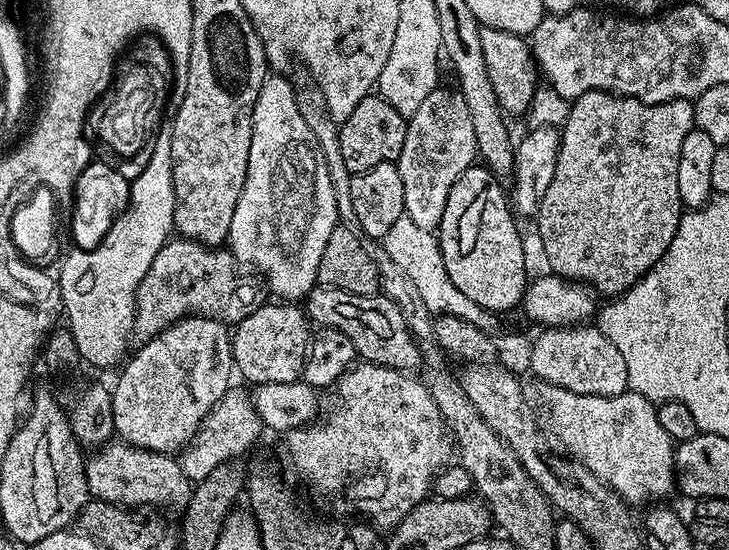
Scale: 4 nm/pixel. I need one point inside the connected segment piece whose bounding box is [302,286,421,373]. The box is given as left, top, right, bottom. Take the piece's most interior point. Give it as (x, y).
(376, 325)

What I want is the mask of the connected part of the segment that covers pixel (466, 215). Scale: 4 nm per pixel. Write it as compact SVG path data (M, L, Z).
M473 166L462 173L450 186L438 237L450 282L486 311L504 314L521 307L530 275L524 265L524 240L516 225L518 220L509 193L500 184L487 166Z

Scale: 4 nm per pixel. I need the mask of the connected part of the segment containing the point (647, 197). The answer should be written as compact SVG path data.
M587 92L571 101L568 119L562 125L560 149L558 150L558 166L554 170L554 178L546 190L546 198L542 198L540 211L534 217L536 228L540 231L540 244L544 247L544 256L553 273L563 280L574 280L577 284L586 284L601 297L616 298L635 288L636 283L644 279L645 274L666 254L670 242L674 242L674 234L680 225L682 205L678 194L678 158L682 154L682 142L686 134L694 130L694 104L691 100L671 100L665 104L644 104L632 96L618 96L615 92Z

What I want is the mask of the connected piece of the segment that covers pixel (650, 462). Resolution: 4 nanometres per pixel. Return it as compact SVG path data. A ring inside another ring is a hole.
M559 386L551 391L552 424L556 427L561 446L565 448L563 451L571 459L586 465L605 486L614 489L630 506L648 506L653 502L667 501L664 499L676 488L676 444L671 434L664 429L653 401L631 390L617 396L582 394Z

